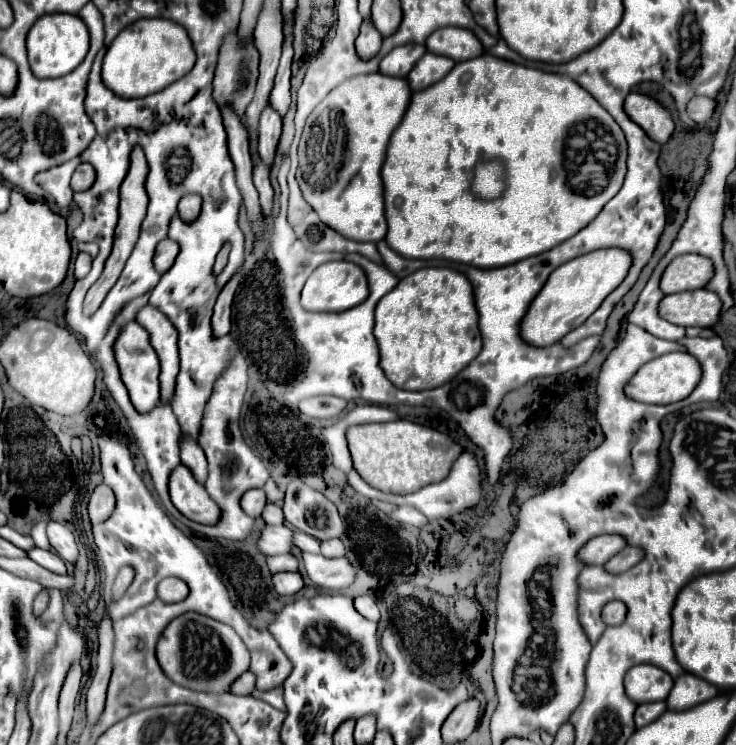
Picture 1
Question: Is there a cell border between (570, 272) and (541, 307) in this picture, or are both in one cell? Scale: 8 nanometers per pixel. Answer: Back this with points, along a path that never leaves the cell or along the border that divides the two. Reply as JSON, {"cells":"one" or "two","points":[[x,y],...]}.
{"cells":"one","points":[[560,291]]}

